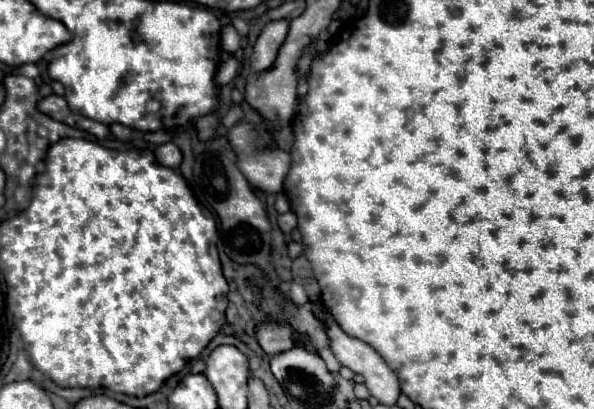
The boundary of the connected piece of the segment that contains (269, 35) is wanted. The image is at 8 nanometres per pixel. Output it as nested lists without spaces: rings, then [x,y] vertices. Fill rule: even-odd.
[[[271,21],[263,27],[263,31],[253,47],[251,59],[249,59],[253,73],[267,71],[275,65],[275,57],[281,49],[285,37],[287,37],[287,21]]]

